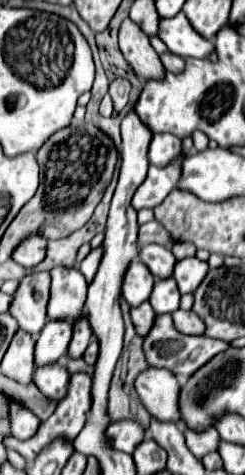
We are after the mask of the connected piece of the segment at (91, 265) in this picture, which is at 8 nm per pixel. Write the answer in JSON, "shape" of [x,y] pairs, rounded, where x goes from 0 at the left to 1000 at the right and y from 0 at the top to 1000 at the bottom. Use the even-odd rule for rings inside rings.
{"shape":[[[412,520],[380,524],[380,528],[331,549],[322,566],[331,566],[331,575],[355,583],[355,592],[371,592],[371,587],[388,583],[388,571],[396,571],[396,562],[404,562],[404,545],[412,545]]]}

